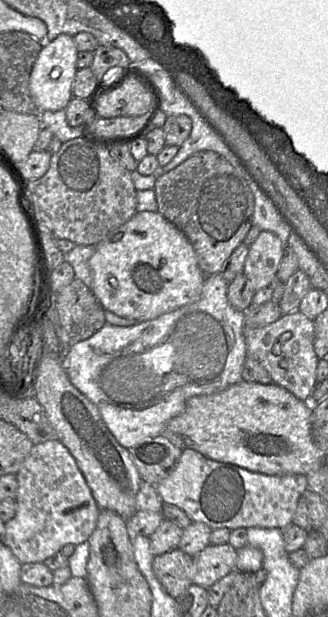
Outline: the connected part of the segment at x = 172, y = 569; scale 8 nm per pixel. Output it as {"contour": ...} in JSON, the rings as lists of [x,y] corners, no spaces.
{"contour":[[[178,548],[155,556],[152,568],[165,592],[174,599],[181,596],[193,584],[194,557]]]}

